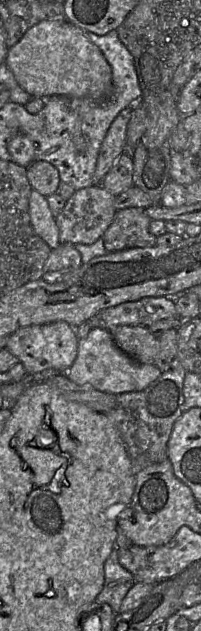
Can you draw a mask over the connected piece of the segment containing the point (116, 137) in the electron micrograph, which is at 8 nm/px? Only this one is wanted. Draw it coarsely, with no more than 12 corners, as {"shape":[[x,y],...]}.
{"shape":[[131,109],[112,122],[99,151],[94,185],[101,185],[126,151]]}

